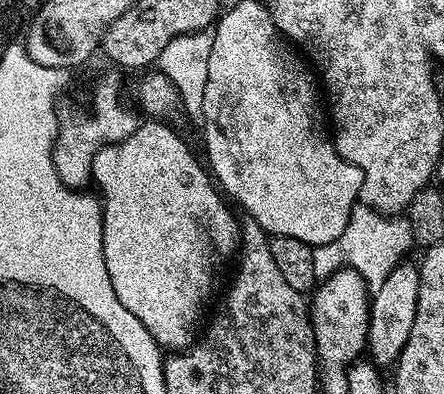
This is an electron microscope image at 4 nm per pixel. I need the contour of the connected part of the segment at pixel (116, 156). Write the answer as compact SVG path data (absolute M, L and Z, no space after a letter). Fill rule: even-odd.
M144 120L126 140L101 148L92 158L92 182L102 203L106 272L110 272L110 284L114 284L118 300L142 320L157 346L179 352L194 341L192 326L200 322L220 261L237 253L240 222L232 215L233 207L218 189L205 163L201 159L200 163L195 152L168 126L171 125L164 120Z

